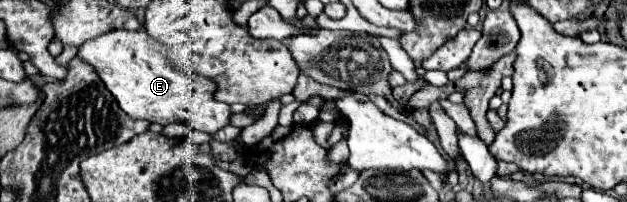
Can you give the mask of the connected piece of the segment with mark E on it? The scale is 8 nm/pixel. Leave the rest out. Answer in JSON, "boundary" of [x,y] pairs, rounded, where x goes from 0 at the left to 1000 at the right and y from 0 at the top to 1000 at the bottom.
{"boundary":[[[180,139],[161,178],[139,198],[126,228],[123,287],[152,337],[171,446],[183,475],[193,545],[209,584],[225,584],[250,614],[295,604],[311,653],[340,663],[362,624],[368,545],[362,515],[340,485],[343,416],[317,366],[295,366],[273,337],[263,277],[263,238],[254,228],[228,139],[199,149]]]}

